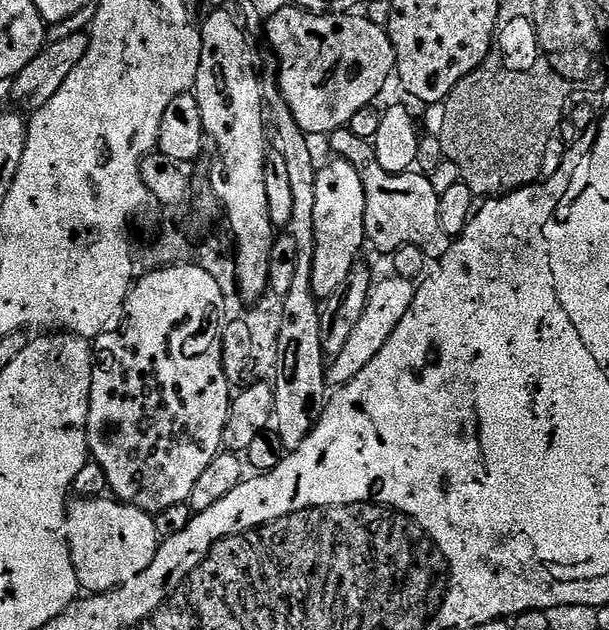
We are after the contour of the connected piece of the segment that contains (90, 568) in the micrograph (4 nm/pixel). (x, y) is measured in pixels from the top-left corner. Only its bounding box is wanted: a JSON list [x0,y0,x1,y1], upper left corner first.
[62,496,153,592]

